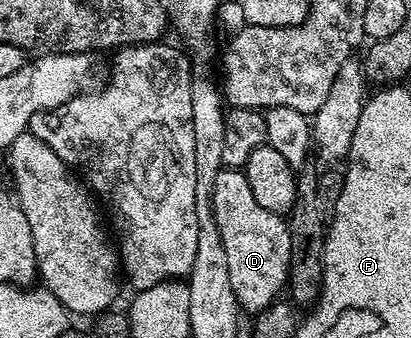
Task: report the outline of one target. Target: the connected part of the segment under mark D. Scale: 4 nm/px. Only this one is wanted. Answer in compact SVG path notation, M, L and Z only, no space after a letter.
M223 167L212 190L214 221L228 253L228 274L243 313L259 314L283 295L290 278L290 230L287 221L264 210L248 186L245 171Z

